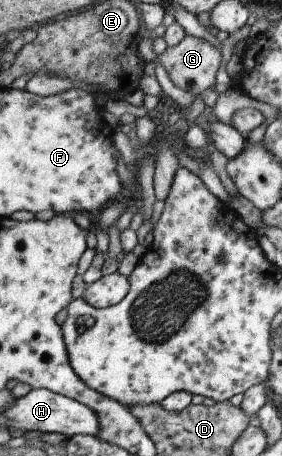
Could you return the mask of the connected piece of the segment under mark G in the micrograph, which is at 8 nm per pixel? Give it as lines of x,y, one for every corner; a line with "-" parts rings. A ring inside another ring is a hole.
191,35
184,38
176,46
167,47
164,52
154,58
164,68
170,82
177,88
190,94
190,99
196,97
207,88
213,88
216,70
220,68
220,50
214,48
208,41

